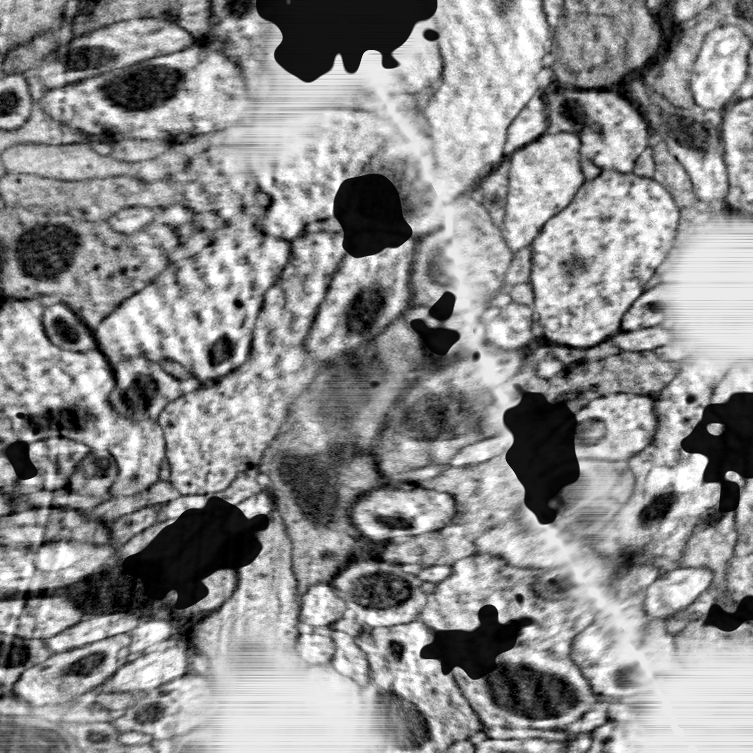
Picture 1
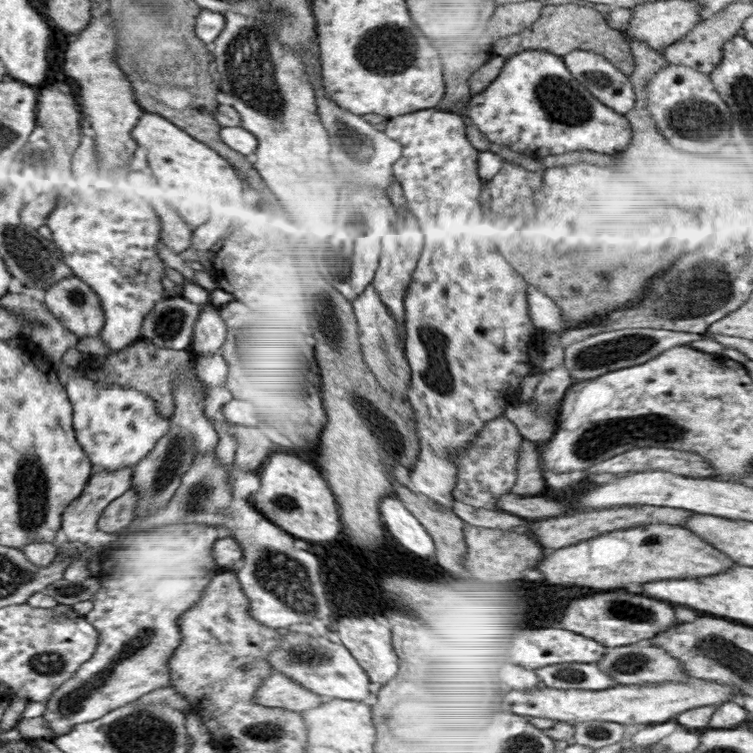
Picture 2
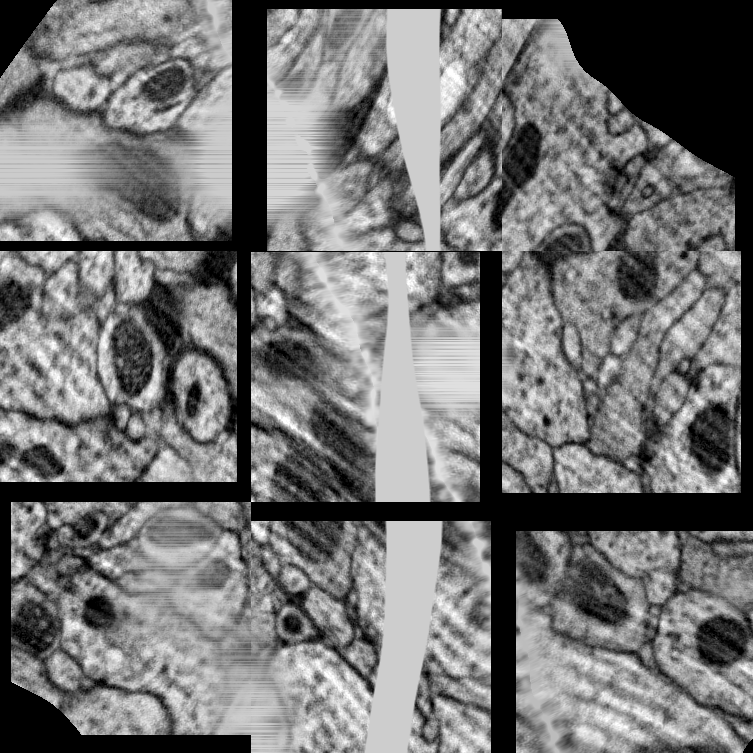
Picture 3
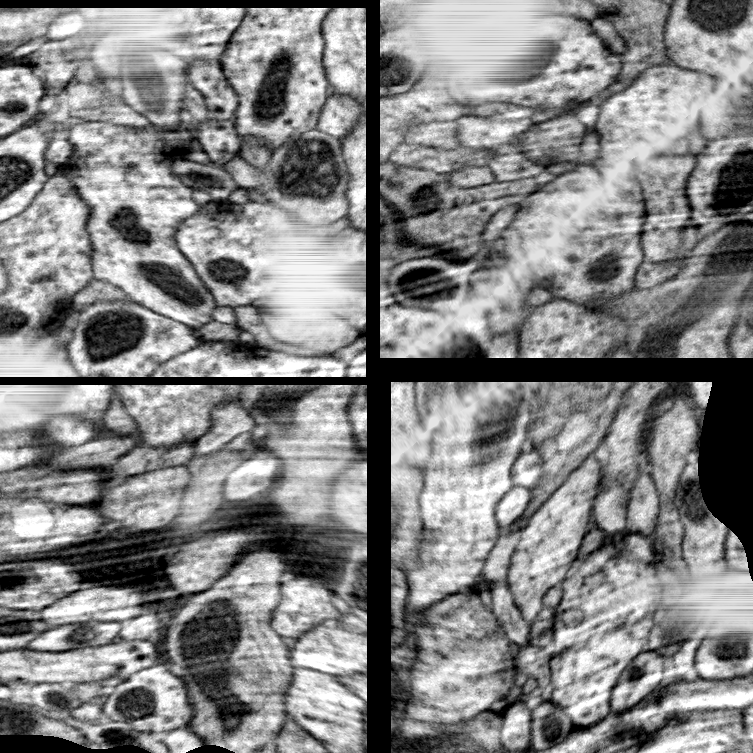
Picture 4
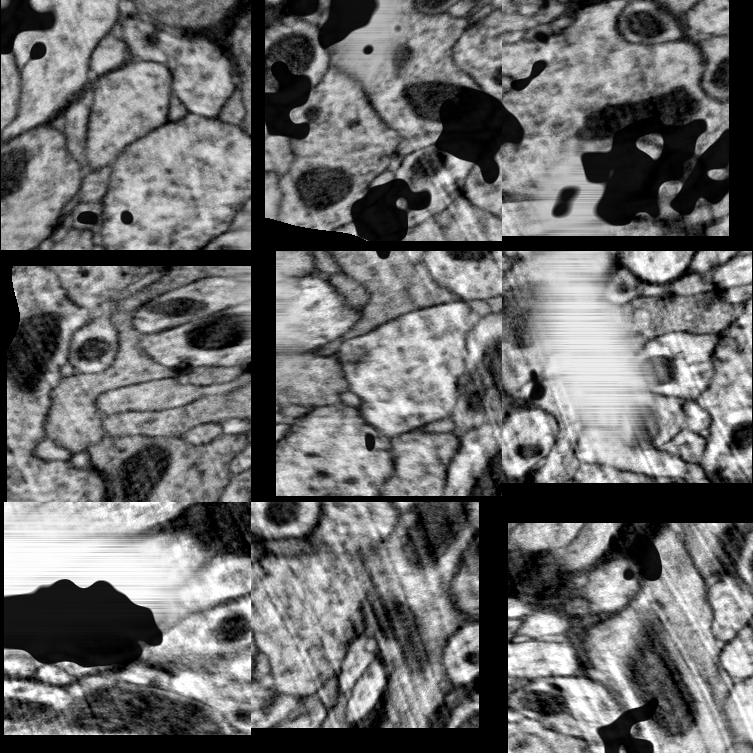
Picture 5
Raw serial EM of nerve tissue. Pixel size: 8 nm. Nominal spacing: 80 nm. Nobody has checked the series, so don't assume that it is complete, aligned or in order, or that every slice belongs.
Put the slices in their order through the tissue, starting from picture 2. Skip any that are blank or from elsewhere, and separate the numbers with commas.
2, 4, 3, 5, 1

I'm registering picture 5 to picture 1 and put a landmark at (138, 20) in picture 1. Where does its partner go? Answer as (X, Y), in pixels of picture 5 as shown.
(214, 277)

